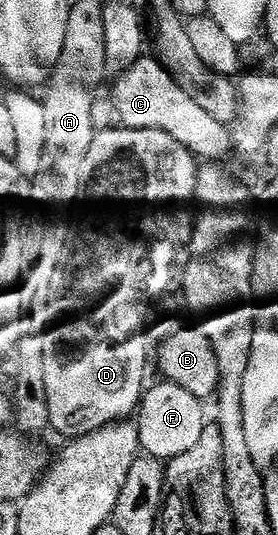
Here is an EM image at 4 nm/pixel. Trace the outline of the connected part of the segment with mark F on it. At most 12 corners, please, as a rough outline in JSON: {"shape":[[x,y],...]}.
{"shape":[[159,380],[137,411],[142,453],[170,460],[197,444],[204,403]]}

